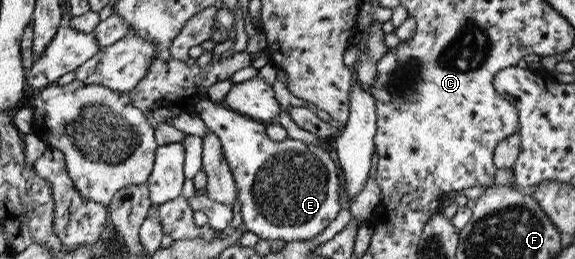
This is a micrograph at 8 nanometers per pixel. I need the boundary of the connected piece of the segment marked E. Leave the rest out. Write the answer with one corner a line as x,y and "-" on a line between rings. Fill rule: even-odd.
210,98
198,102
195,110
207,129
222,143
226,161
238,188
242,222
246,224
247,231
254,232
269,242
284,240
288,243
316,237
337,216
343,197
341,176
328,151
290,138
282,142
273,142
268,138
266,126
262,121
253,120
227,106
212,102

